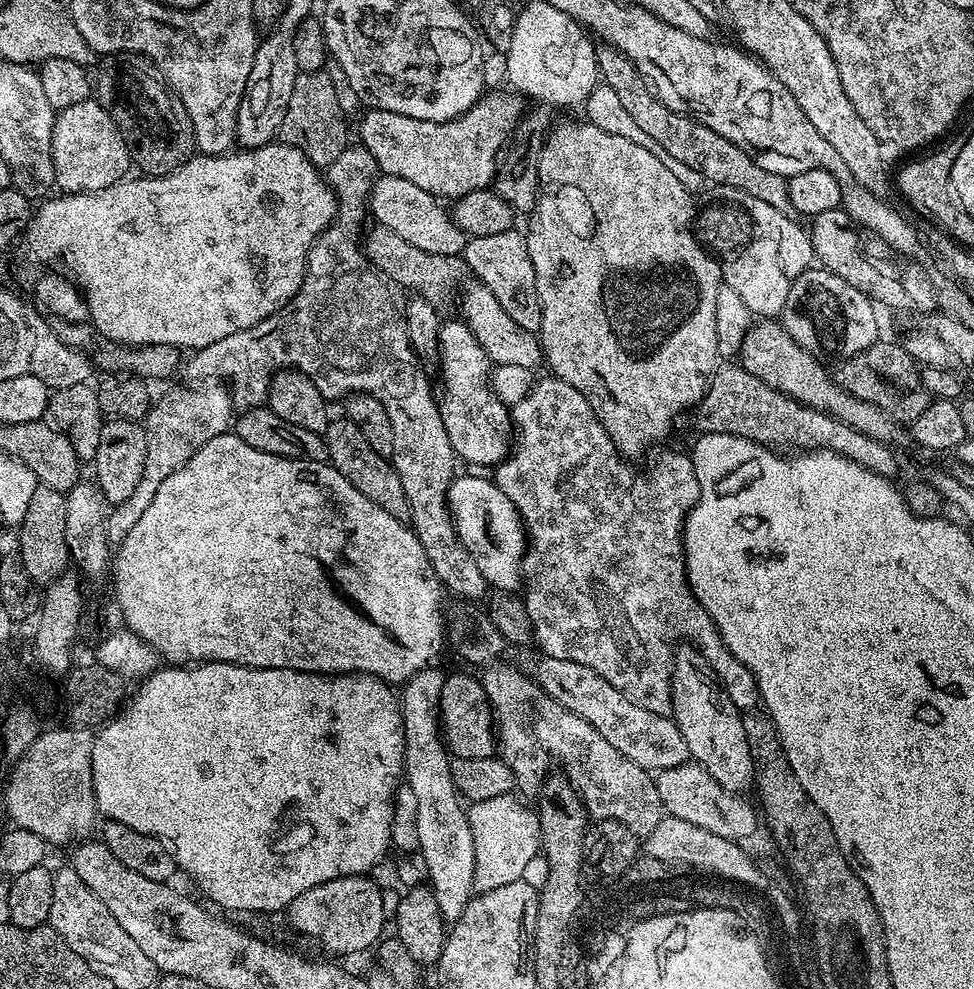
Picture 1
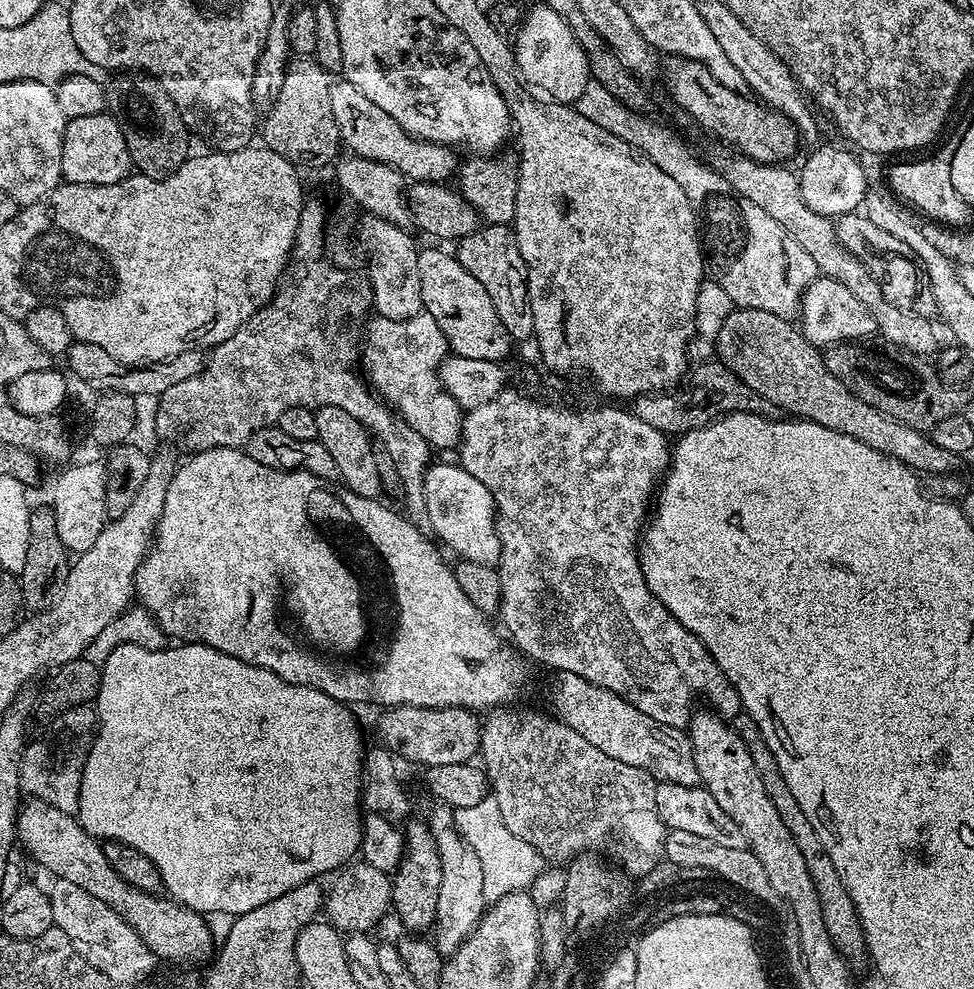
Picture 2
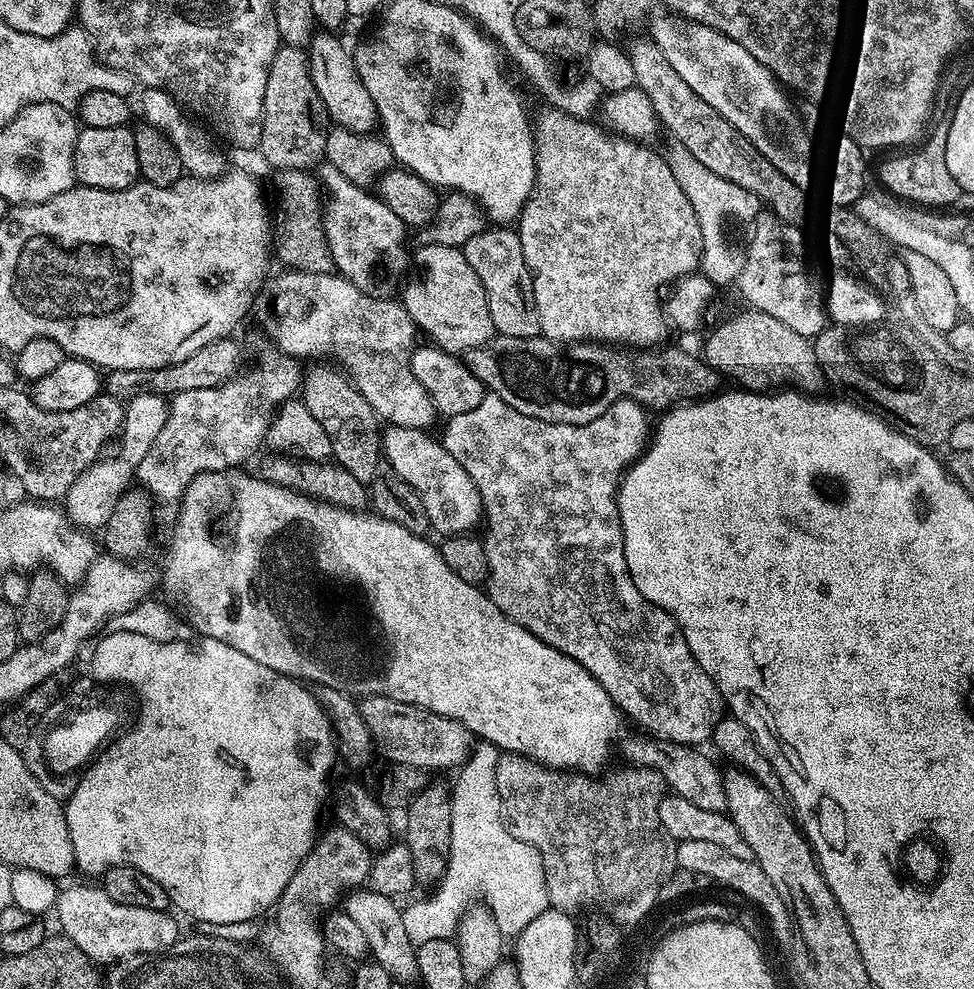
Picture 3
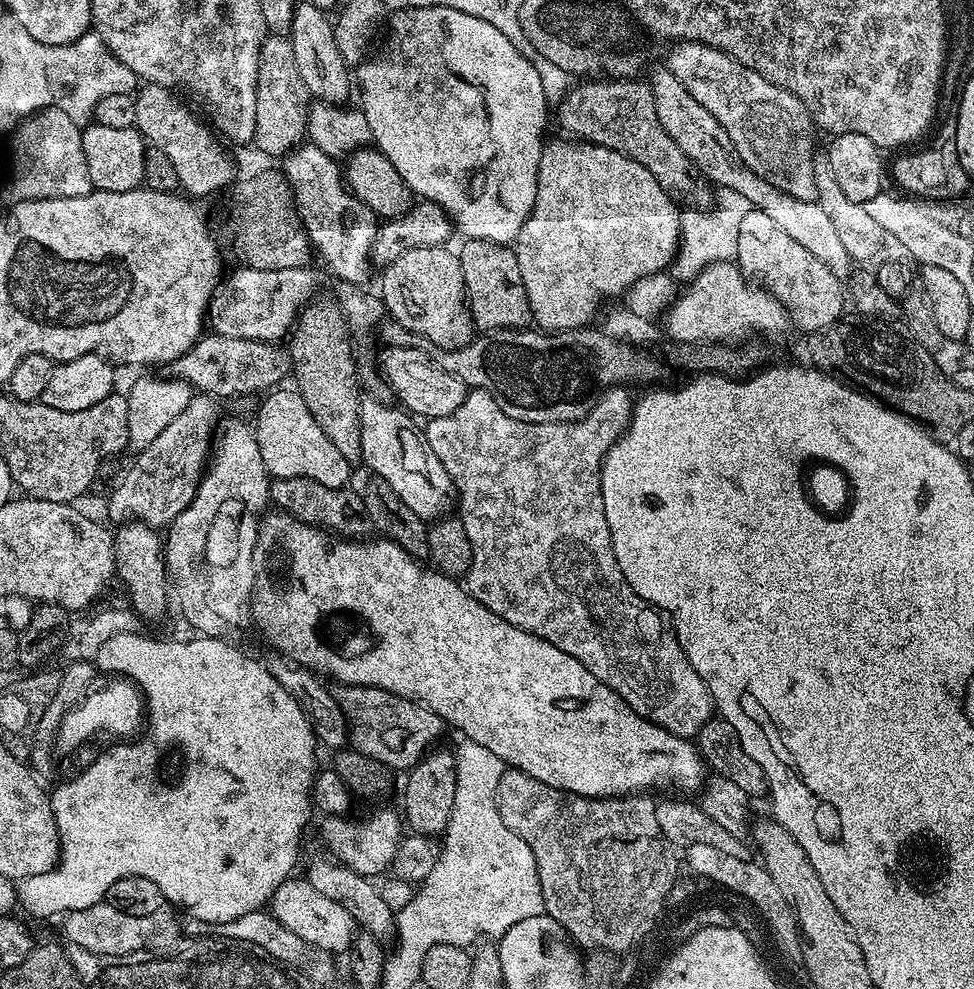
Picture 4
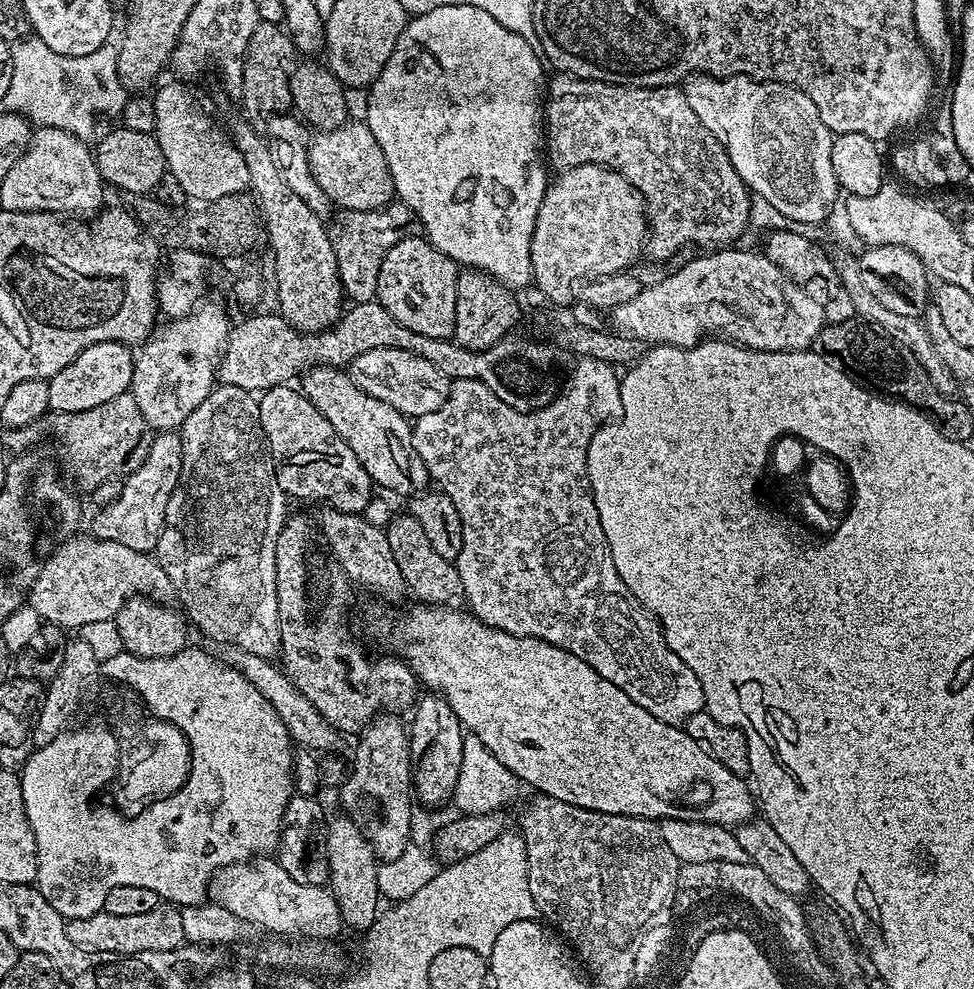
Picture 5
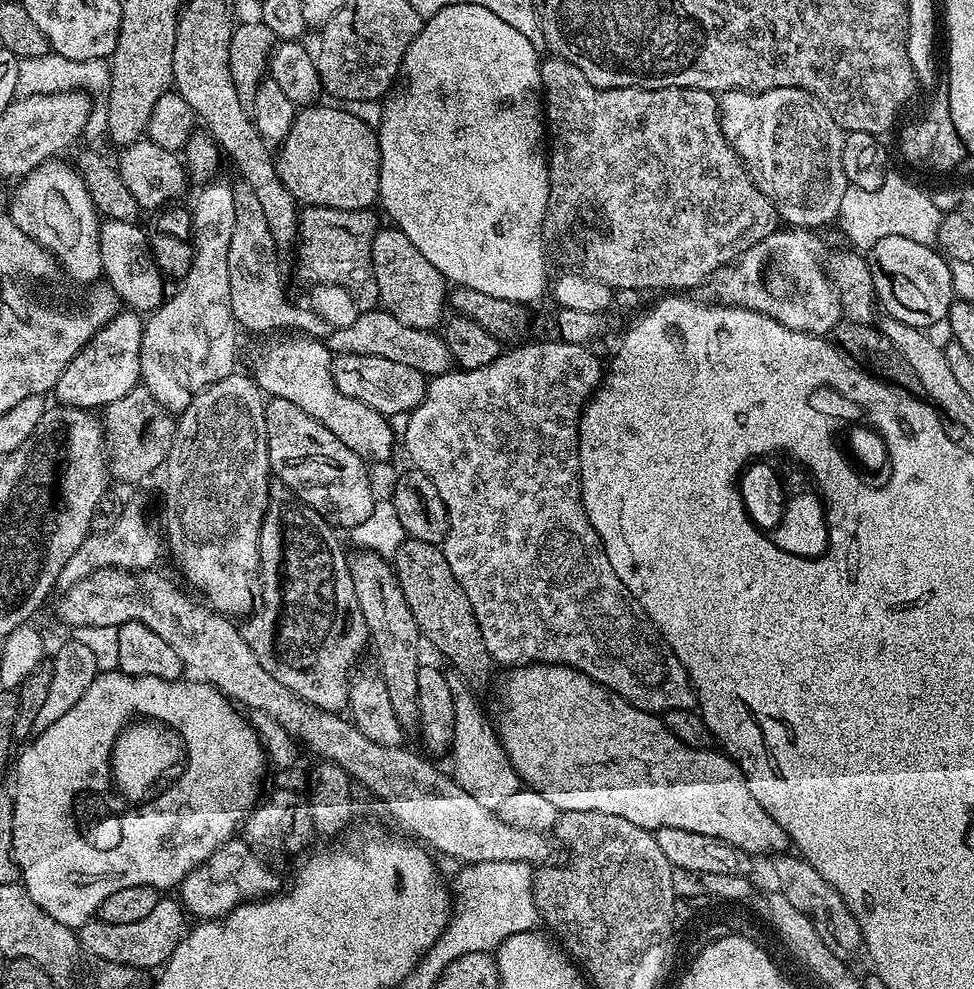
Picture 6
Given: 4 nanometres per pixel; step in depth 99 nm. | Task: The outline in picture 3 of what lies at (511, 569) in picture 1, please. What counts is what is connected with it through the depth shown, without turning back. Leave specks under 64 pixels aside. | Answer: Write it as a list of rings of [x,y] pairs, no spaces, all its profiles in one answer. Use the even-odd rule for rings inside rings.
[[[391,425],[382,432],[382,456],[390,462],[390,466],[401,478],[409,484],[422,498],[422,506],[426,506],[426,518],[431,531],[444,532],[445,537],[459,536],[473,531],[476,523],[480,524],[483,513],[483,503],[480,500],[478,487],[466,474],[466,470],[458,464],[457,459],[449,454],[439,439],[436,440],[427,431],[420,428],[407,428],[406,426]]]

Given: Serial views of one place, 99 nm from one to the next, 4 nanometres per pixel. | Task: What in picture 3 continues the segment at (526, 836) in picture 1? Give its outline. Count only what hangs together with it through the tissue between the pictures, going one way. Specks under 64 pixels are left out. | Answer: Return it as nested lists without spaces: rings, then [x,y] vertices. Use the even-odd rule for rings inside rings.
[[[477,743],[471,756],[455,773],[456,785],[450,788],[452,809],[446,879],[435,889],[433,900],[424,900],[404,912],[406,934],[410,934],[416,944],[430,942],[430,938],[447,940],[453,935],[454,916],[452,920],[452,904],[448,896],[454,895],[456,888],[472,887],[484,891],[483,903],[494,914],[500,935],[504,938],[519,936],[523,928],[530,926],[530,922],[550,906],[546,874],[538,850],[514,838],[504,824],[504,815],[500,813],[496,785],[496,762],[500,755],[502,753],[495,744]]]

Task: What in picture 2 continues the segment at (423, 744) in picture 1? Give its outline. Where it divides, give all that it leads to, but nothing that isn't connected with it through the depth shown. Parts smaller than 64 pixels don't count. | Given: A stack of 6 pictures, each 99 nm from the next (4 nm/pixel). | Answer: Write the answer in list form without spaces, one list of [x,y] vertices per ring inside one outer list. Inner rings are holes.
[[[433,803],[433,808],[426,815],[428,833],[432,835],[432,841],[436,843],[436,853],[442,862],[442,887],[438,890],[438,914],[434,925],[434,943],[441,956],[447,958],[462,946],[462,942],[476,929],[480,917],[484,915],[486,901],[484,899],[484,883],[482,882],[482,862],[478,862],[478,854],[460,837],[460,831],[456,829],[456,818],[453,809],[444,803]]]

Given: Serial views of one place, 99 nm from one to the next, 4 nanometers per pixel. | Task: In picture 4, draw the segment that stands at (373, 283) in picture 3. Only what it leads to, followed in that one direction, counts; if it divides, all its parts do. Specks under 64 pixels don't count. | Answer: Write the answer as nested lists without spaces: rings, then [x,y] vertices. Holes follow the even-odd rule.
[[[305,142],[299,148],[293,148],[282,160],[282,171],[292,188],[292,193],[296,199],[296,206],[299,209],[299,219],[303,223],[305,231],[308,233],[308,239],[311,245],[324,255],[324,260],[328,263],[333,274],[340,280],[352,284],[348,286],[360,286],[368,276],[368,271],[374,268],[371,261],[372,245],[376,242],[376,233],[378,231],[378,217],[375,212],[369,210],[359,198],[352,195],[346,187],[345,177],[333,157],[322,154],[318,146],[311,142]]]

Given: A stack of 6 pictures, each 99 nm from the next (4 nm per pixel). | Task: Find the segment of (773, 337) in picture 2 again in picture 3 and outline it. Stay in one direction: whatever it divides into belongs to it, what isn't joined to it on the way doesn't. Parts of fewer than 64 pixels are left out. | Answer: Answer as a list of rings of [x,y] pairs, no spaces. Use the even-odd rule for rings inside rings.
[[[745,309],[720,323],[710,334],[702,358],[723,377],[736,380],[745,391],[770,392],[781,388],[803,394],[818,394],[826,386],[821,364],[814,354],[811,339],[795,333],[778,318]]]

